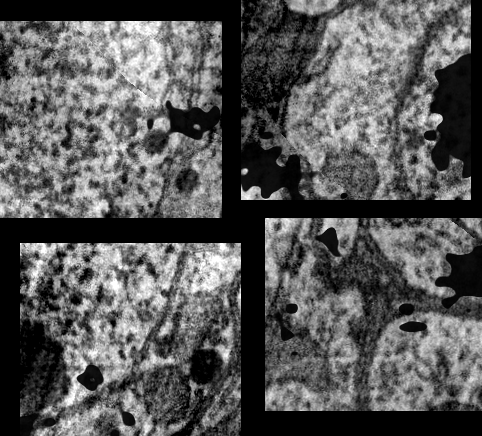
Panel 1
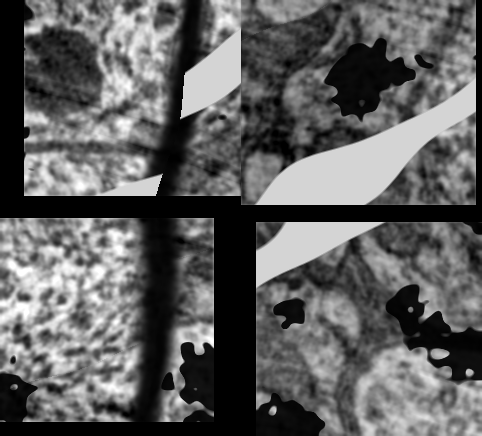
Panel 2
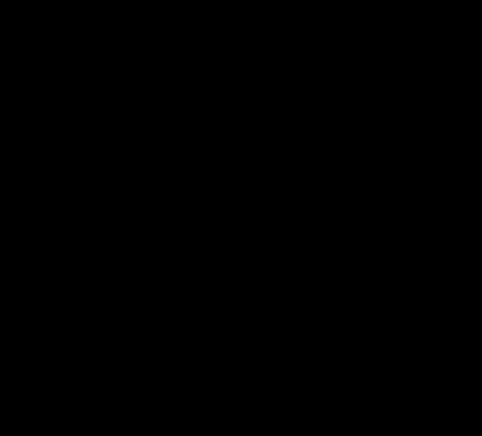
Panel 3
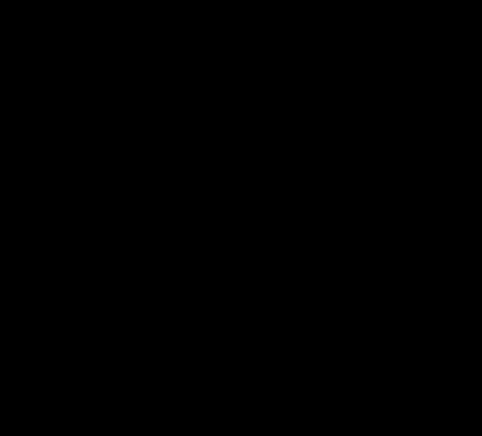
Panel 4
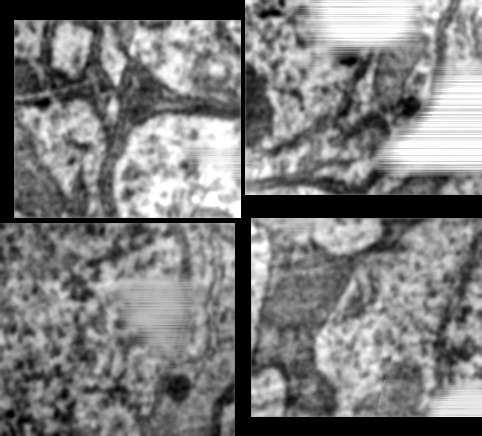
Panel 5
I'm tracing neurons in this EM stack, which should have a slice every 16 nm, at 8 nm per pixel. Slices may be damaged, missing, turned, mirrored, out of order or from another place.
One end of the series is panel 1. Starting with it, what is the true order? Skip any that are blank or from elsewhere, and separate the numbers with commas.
1, 2, 5

